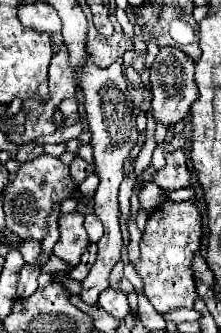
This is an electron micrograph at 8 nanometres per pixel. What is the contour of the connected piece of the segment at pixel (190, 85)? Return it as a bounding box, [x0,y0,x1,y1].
[149,48,199,128]

